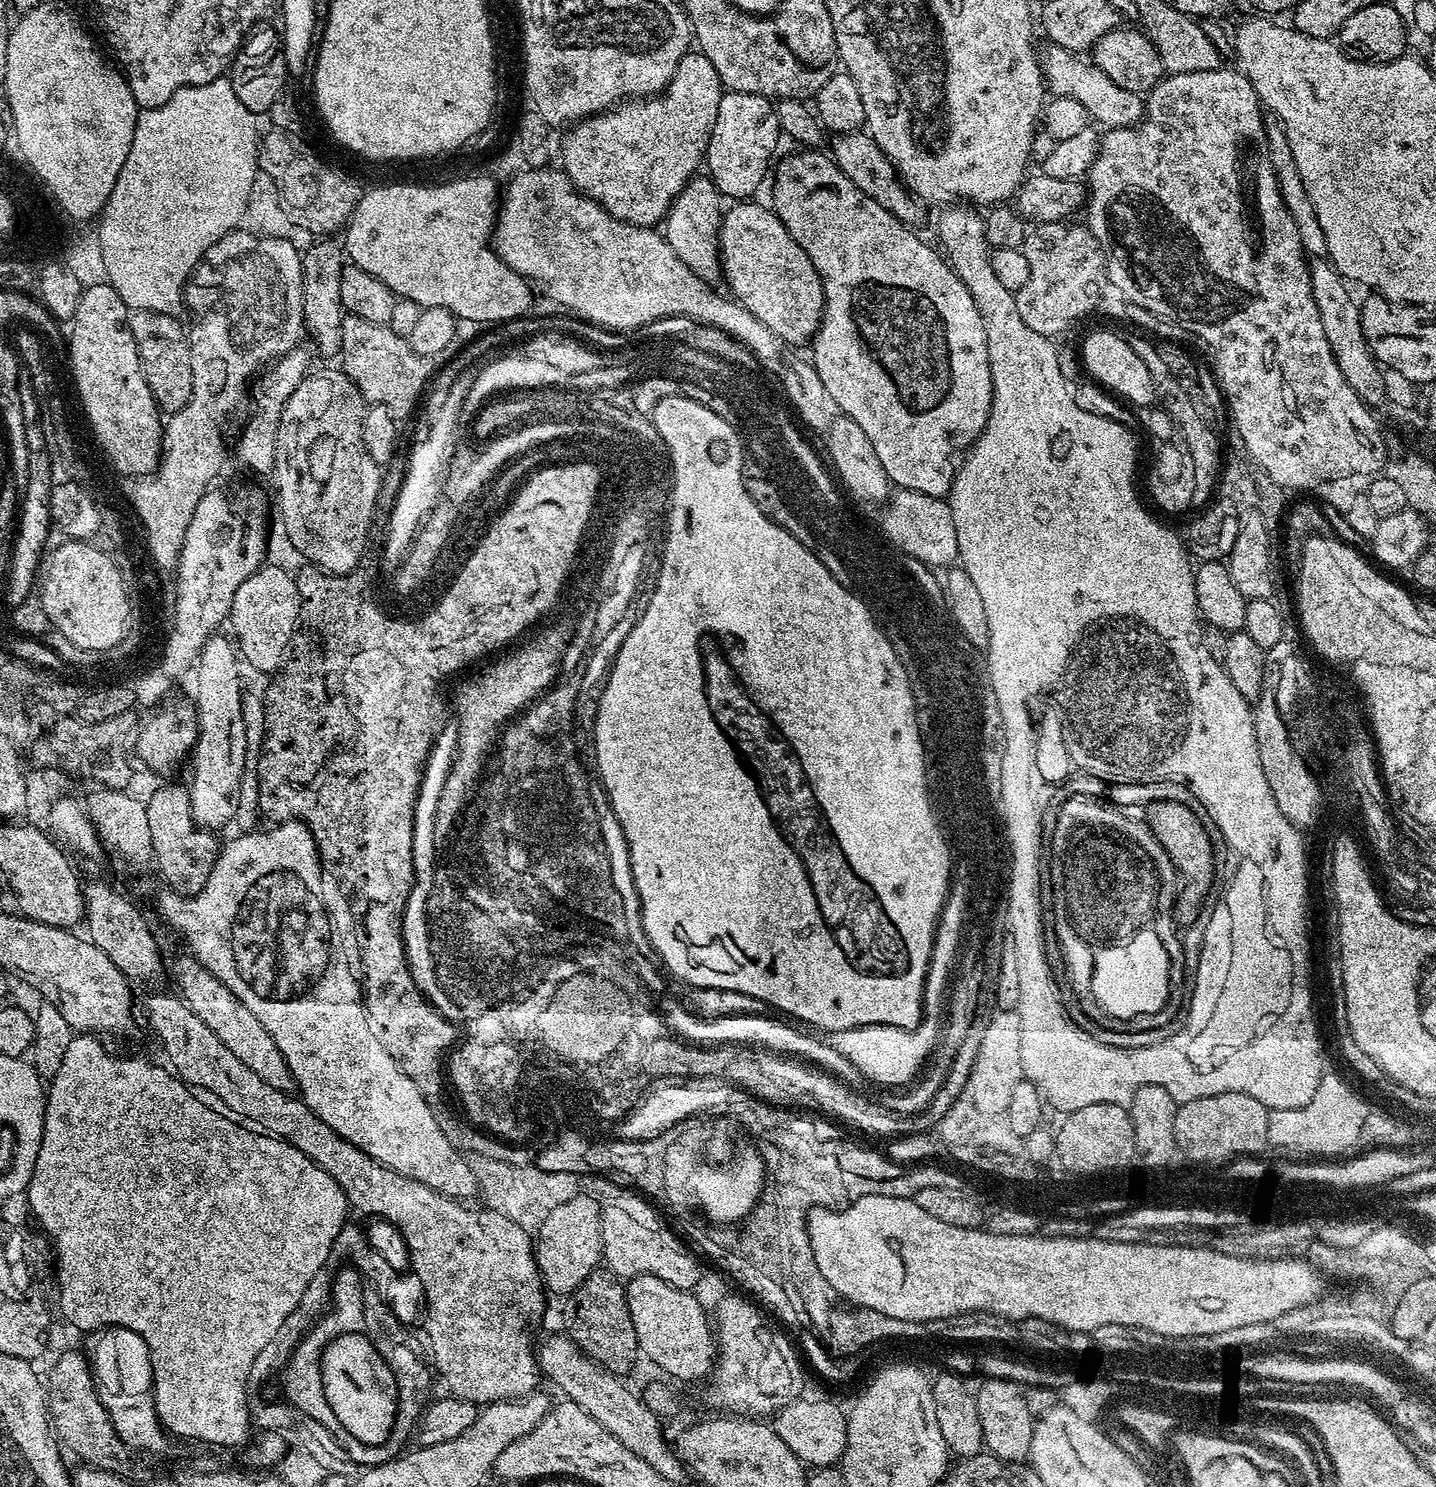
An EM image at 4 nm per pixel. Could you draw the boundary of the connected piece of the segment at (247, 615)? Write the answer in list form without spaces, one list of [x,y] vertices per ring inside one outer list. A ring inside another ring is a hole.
[[[270,564],[250,574],[234,593],[230,625],[232,624],[233,630],[236,631],[234,640],[238,645],[239,655],[246,661],[248,668],[254,664],[259,664],[261,668],[272,668],[273,664],[280,660],[281,649],[284,648],[285,640],[288,640],[289,629],[292,629],[292,621],[296,617],[296,597],[300,594],[297,587],[292,586],[293,573],[289,569]]]

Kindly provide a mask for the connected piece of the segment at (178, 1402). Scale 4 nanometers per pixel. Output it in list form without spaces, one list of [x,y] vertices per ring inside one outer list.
[[[96,1034],[73,1035],[58,1072],[47,1085],[42,1144],[26,1191],[33,1218],[56,1247],[60,1312],[76,1328],[99,1330],[111,1326],[143,1338],[152,1359],[156,1413],[169,1433],[185,1436],[188,1440],[201,1440],[204,1444],[243,1445],[249,1439],[250,1423],[250,1416],[244,1413],[243,1376],[252,1352],[260,1352],[260,1344],[276,1332],[276,1324],[280,1324],[280,1320],[288,1316],[288,1308],[296,1304],[300,1288],[304,1288],[304,1284],[309,1285],[308,1276],[312,1276],[312,1272],[322,1268],[326,1262],[334,1238],[350,1220],[348,1196],[342,1186],[326,1174],[326,1170],[319,1168],[293,1144],[263,1130],[245,1126],[223,1111],[215,1112],[167,1067],[164,1069],[160,1064],[151,1064],[144,1056],[115,1056],[100,1040],[103,1039]]]

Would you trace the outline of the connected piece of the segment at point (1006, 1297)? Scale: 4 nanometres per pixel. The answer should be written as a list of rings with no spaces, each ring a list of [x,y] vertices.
[[[870,1194],[853,1199],[847,1206],[840,1208],[816,1207],[808,1215],[808,1232],[810,1246],[813,1247],[814,1258],[818,1269],[822,1270],[823,1277],[830,1282],[836,1291],[837,1297],[844,1296],[849,1305],[857,1308],[878,1310],[878,1314],[890,1314],[890,1318],[902,1318],[906,1322],[918,1322],[927,1325],[931,1320],[945,1320],[951,1316],[964,1316],[968,1312],[993,1312],[1001,1316],[1004,1322],[1028,1322],[1032,1318],[1044,1319],[1046,1322],[1056,1323],[1060,1328],[1069,1328],[1072,1331],[1095,1333],[1104,1330],[1107,1324],[1121,1324],[1124,1328],[1144,1328],[1145,1333],[1154,1333],[1169,1338],[1194,1335],[1216,1335],[1223,1332],[1239,1333],[1239,1328],[1248,1328],[1251,1324],[1271,1325],[1279,1316],[1314,1304],[1321,1299],[1322,1280],[1320,1272],[1304,1260],[1295,1260],[1295,1255],[1289,1254],[1283,1259],[1243,1260],[1240,1256],[1231,1256],[1228,1252],[1219,1252],[1216,1248],[1201,1246],[1190,1248],[1184,1242],[1179,1244],[1136,1244],[1136,1242],[1112,1241],[1093,1238],[1087,1240],[1084,1236],[1044,1236],[1016,1235],[1014,1233],[1000,1233],[997,1230],[984,1232],[983,1227],[963,1228],[948,1224],[942,1218],[927,1212],[913,1199],[906,1197],[883,1197],[882,1194]]]

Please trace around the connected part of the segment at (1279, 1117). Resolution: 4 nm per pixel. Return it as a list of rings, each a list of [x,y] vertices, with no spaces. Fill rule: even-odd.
[[[1324,1075],[1314,1098],[1302,1108],[1269,1111],[1268,1143],[1274,1149],[1305,1152],[1308,1158],[1344,1158],[1361,1147],[1364,1111],[1369,1107],[1340,1076]]]

